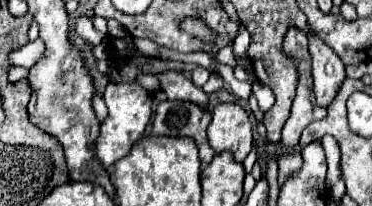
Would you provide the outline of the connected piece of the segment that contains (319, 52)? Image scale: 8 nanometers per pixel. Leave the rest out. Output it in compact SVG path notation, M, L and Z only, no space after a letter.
M309 35L309 53L313 67L313 91L321 107L329 107L341 83L345 81L345 65L341 59L317 37Z

